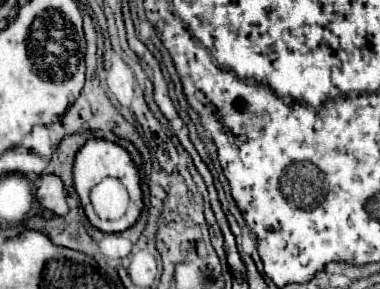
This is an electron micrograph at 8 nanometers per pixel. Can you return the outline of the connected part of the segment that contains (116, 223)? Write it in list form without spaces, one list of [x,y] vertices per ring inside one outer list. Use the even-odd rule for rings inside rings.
[[[89,138],[79,150],[81,151],[75,154],[75,160],[73,162],[73,184],[75,184],[75,190],[77,190],[77,194],[79,194],[81,206],[83,206],[85,214],[87,214],[89,222],[91,222],[97,230],[101,230],[101,232],[125,232],[125,230],[129,230],[129,228],[137,222],[137,218],[139,218],[139,214],[141,214],[141,210],[143,210],[141,180],[139,180],[137,166],[135,166],[135,162],[131,160],[129,152],[127,152],[123,146],[119,146],[119,144],[111,142],[111,140],[105,140],[105,138]],[[107,176],[119,178],[119,180],[123,182],[123,186],[127,186],[127,192],[129,192],[129,198],[131,198],[129,208],[127,208],[127,214],[121,216],[119,220],[101,220],[101,218],[95,214],[95,210],[93,210],[93,206],[91,206],[91,202],[89,202],[89,190],[91,190],[91,186],[95,186],[99,180],[103,180],[103,178],[107,178]]]

